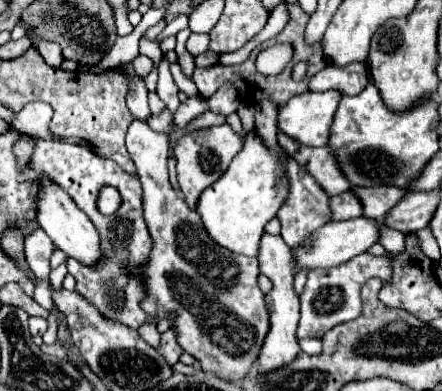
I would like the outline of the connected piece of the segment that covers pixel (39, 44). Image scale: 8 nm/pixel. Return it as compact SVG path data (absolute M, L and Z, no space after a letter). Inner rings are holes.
M32 41L32 45L40 51L40 55L44 57L44 61L50 65L50 67L60 67L62 65L62 61L64 61L64 57L62 57L62 50L56 43L50 43L50 41Z

